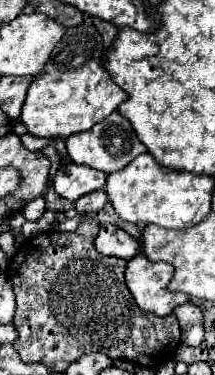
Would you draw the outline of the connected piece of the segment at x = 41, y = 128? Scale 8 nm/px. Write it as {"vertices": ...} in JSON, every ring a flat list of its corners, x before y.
{"vertices":[[87,17,81,25,69,27,63,39,55,45,51,59,43,71,33,77,27,99,21,109,21,123,33,137,63,137,91,129,95,123,109,117,119,103,127,99,127,93,113,83,109,73,101,65,103,41,91,19]]}

